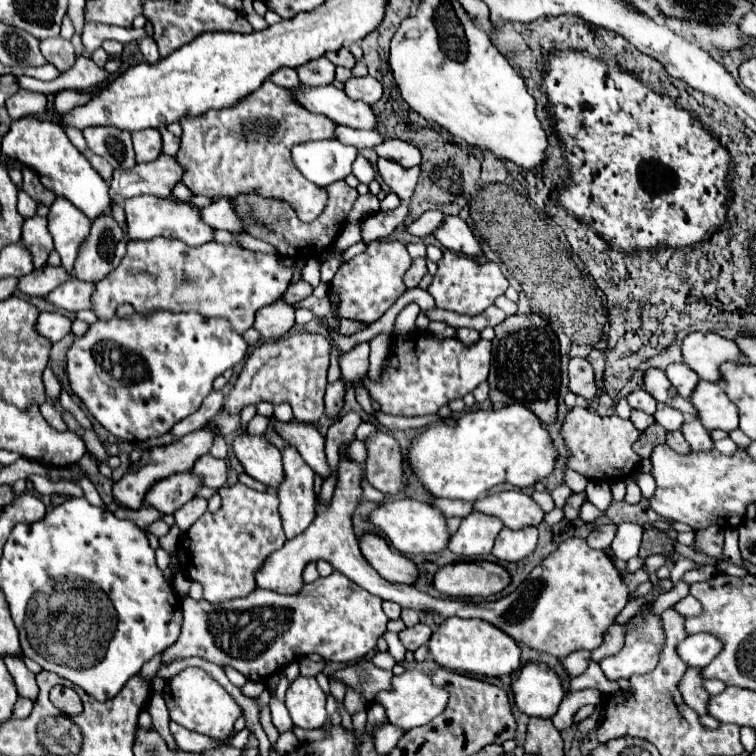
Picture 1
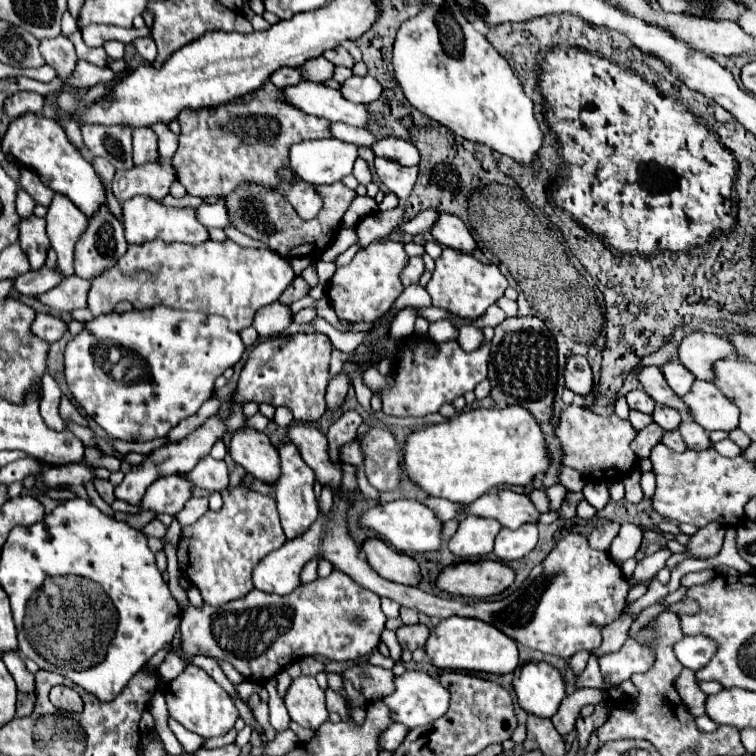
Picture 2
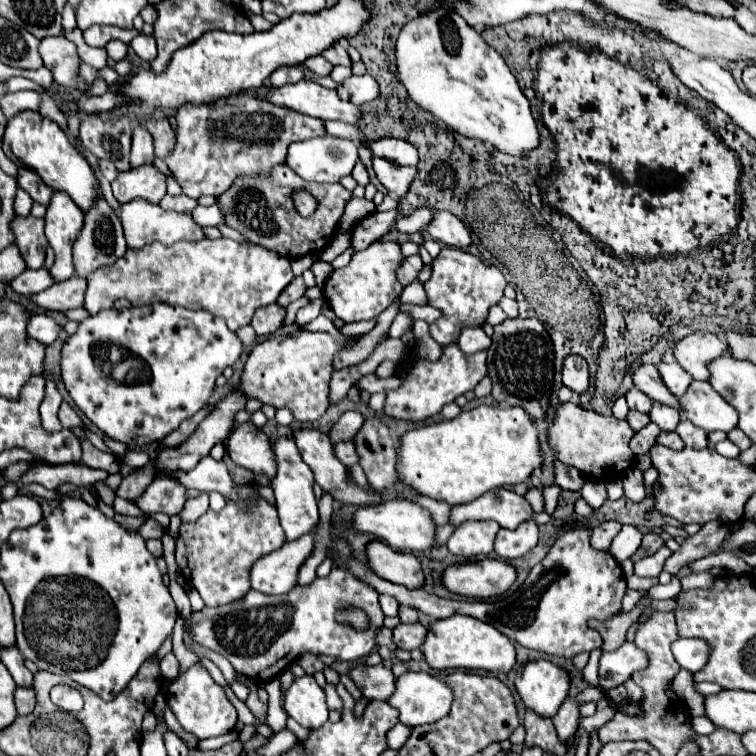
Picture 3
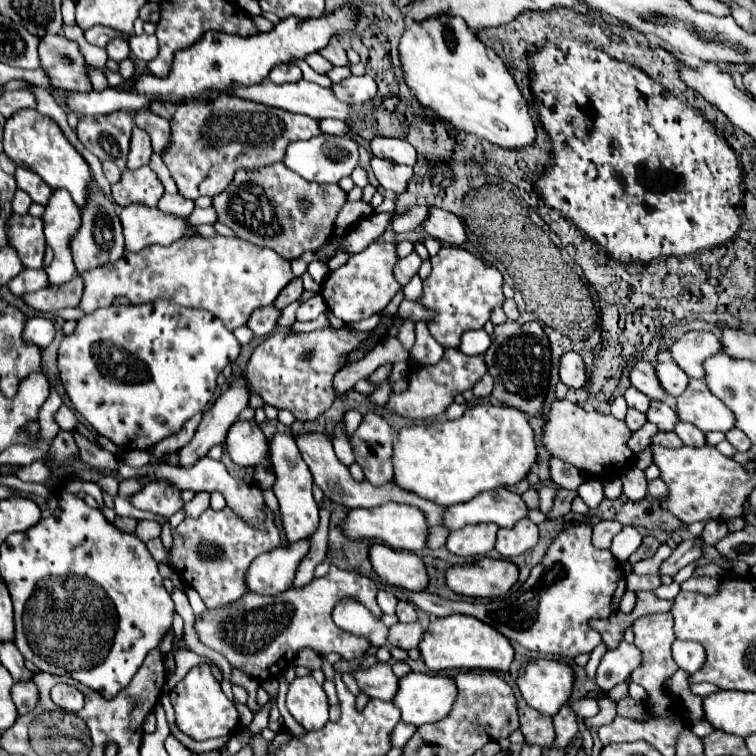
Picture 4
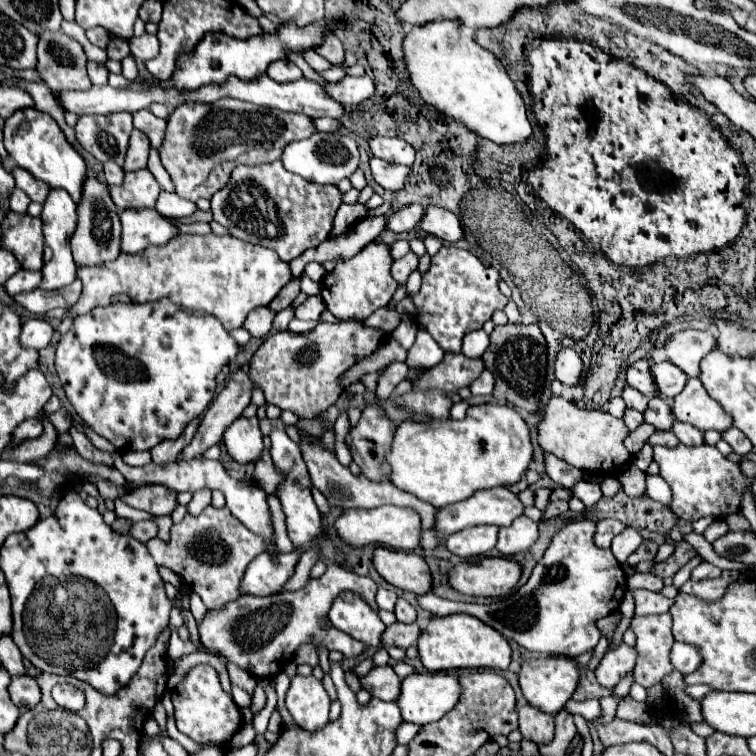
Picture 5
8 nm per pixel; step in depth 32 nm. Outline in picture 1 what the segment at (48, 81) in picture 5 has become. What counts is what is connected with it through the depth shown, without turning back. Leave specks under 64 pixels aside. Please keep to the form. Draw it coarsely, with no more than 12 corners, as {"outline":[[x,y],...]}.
{"outline":[[70,40],[40,42],[40,52],[60,72],[76,62]]}

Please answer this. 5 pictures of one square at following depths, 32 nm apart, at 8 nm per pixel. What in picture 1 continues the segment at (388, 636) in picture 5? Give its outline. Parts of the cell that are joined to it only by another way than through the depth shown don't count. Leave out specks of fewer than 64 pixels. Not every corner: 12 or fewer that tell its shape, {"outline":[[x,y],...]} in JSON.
{"outline":[[416,624],[398,632],[406,650],[416,650],[428,642],[432,628]]}

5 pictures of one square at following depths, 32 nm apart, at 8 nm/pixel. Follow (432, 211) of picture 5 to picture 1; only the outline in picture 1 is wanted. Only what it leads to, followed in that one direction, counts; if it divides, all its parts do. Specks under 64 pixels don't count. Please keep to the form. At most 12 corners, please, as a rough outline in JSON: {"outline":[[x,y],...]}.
{"outline":[[444,216],[434,238],[444,248],[476,258],[482,246],[468,224]]}

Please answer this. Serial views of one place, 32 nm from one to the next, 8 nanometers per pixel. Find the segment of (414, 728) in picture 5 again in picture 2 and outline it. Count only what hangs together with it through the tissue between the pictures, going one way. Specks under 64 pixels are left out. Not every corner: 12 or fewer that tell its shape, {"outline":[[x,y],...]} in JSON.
{"outline":[[392,724],[384,732],[384,748],[398,748],[404,742],[408,728]]}

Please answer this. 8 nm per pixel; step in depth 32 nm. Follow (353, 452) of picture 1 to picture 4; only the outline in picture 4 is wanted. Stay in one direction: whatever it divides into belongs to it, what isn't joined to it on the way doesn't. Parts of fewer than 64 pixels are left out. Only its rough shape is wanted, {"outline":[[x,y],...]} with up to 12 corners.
{"outline":[[341,419],[332,444],[337,458],[349,467],[354,457]]}

